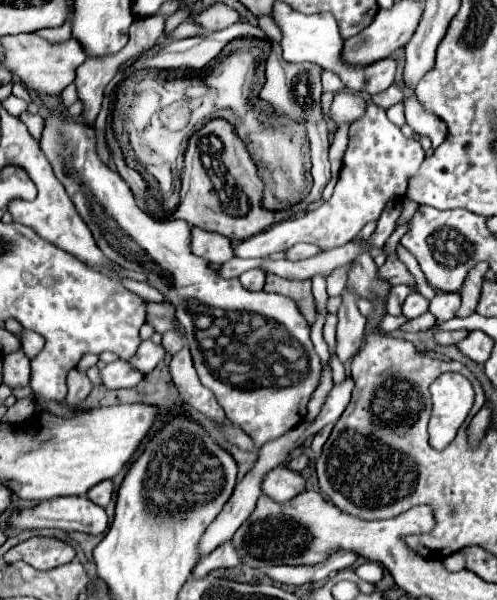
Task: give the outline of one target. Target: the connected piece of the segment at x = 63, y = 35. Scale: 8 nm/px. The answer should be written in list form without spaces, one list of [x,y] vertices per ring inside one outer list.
[[[64,22],[64,26],[58,28],[44,28],[36,32],[38,36],[46,38],[48,42],[68,42],[70,38],[70,22]]]

